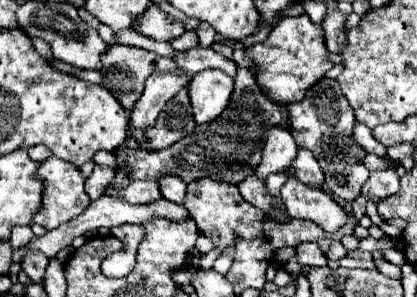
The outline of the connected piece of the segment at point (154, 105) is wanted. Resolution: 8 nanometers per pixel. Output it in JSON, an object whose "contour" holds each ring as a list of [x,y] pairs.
{"contour":[[[156,71],[146,79],[146,89],[142,93],[142,97],[138,99],[138,103],[134,105],[130,119],[134,127],[140,127],[142,131],[152,125],[158,117],[158,113],[164,109],[166,101],[172,99],[182,87],[186,87],[190,81],[190,77],[186,73],[164,73],[164,71]]]}

